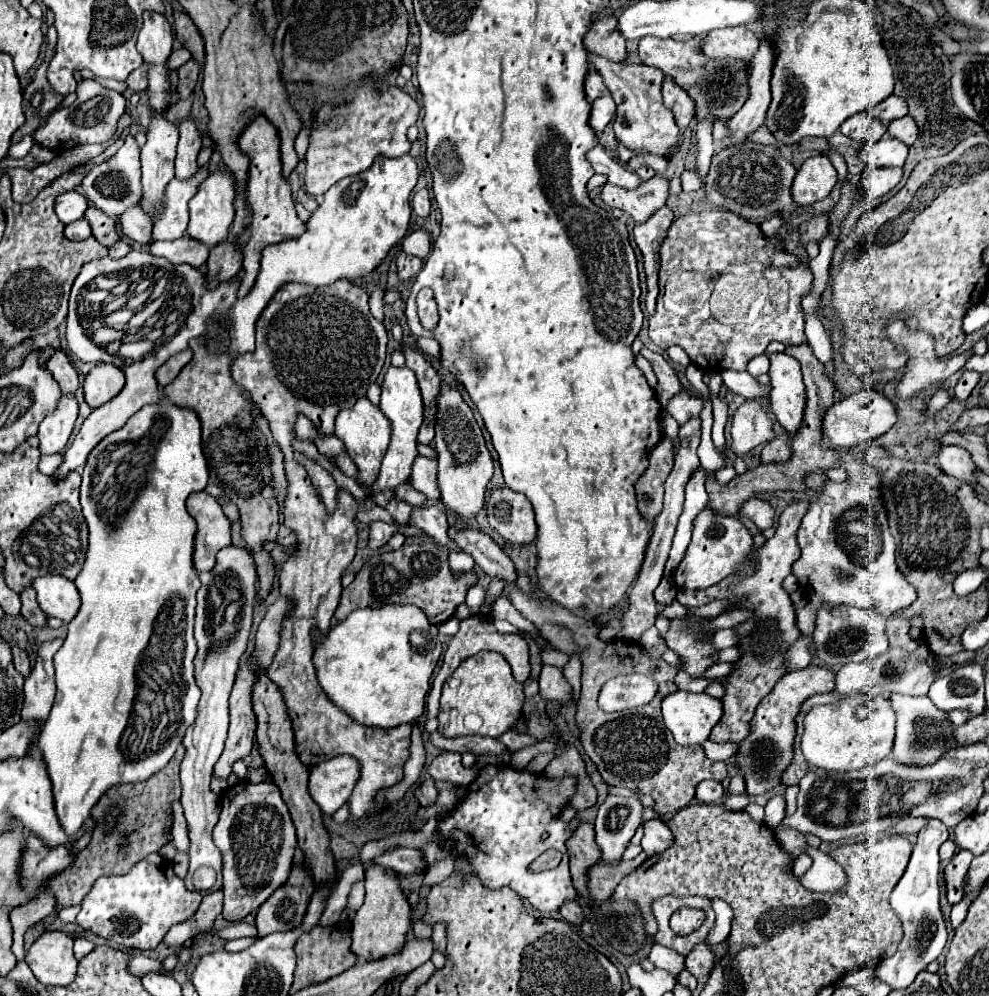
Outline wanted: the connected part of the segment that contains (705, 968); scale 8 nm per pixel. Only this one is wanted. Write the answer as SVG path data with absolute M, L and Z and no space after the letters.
M699 944L699 946L695 946L695 950L691 950L691 952L687 954L687 958L685 958L685 968L687 968L693 976L697 976L699 980L703 980L703 978L709 976L709 970L713 970L715 962L717 962L717 958L715 958L715 954L711 952L711 948L707 948L705 944Z

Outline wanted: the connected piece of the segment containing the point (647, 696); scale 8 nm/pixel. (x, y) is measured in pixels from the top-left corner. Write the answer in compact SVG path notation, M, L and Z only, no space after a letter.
M627 674L611 678L601 694L599 706L605 712L619 712L629 708L641 708L649 704L659 690L659 684L645 674Z

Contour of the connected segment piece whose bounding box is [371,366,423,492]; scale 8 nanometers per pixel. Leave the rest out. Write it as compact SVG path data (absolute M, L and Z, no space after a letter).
M389 366L389 370L385 372L385 378L383 378L383 384L381 384L381 406L379 408L385 414L385 418L391 422L393 432L391 432L389 450L383 458L379 478L371 486L373 492L397 488L399 484L407 482L409 474L411 474L411 472L403 472L403 460L415 458L415 454L417 454L417 430L423 422L423 400L421 400L421 392L419 392L417 378L415 378L413 370L409 370L407 366L403 366L403 368Z

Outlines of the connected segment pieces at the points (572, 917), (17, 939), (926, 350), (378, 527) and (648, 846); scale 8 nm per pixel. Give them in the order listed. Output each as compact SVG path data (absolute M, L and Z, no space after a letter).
M565 902L565 904L561 906L561 910L559 910L559 916L561 916L565 922L569 922L569 924L573 924L573 926L577 926L577 928L585 922L585 914L583 914L583 910L581 910L581 906L579 906L577 902Z
M49 890L39 894L37 898L33 898L31 902L27 902L25 906L15 908L9 918L13 924L13 946L11 952L17 956L17 960L23 960L25 950L23 950L23 934L37 922L41 922L45 916L49 916L51 912L55 912L57 900L55 894L51 894Z
M899 320L897 322L891 322L889 328L887 328L887 338L891 342L895 342L897 346L901 346L903 350L909 352L909 362L905 366L905 374L897 386L897 396L899 398L911 398L913 394L917 392L923 392L923 390L929 390L929 388L935 388L939 384L943 384L951 374L955 374L957 370L961 370L967 360L973 356L973 350L969 348L967 352L959 354L959 356L953 356L953 358L935 358L935 348L933 348L933 342L931 342L931 336L927 336L925 332L911 332L907 326L903 326Z
M371 522L371 530L369 530L369 548L377 550L381 546L385 546L389 542L389 538L393 534L397 534L399 530L399 522Z
M649 820L645 822L645 836L641 840L641 846L645 850L645 854L661 854L663 850L667 850L673 844L675 836L673 832L667 828L665 822L661 820Z

